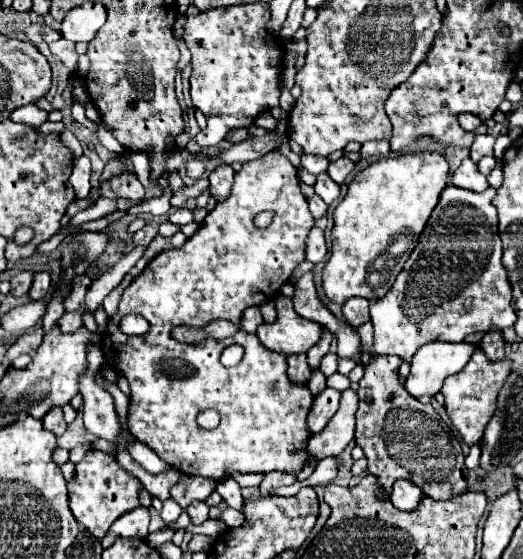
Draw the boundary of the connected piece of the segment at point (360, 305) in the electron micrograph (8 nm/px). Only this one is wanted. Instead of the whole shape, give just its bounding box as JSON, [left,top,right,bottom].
[343,297,369,327]

